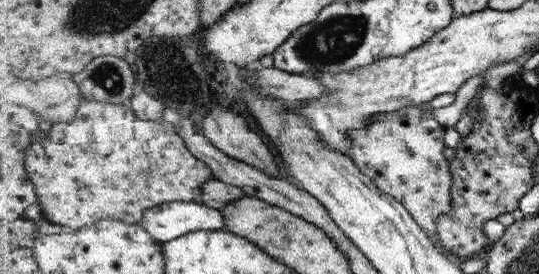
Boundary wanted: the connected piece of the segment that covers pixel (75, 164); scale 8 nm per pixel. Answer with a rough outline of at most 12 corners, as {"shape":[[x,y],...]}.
{"shape":[[83,97],[26,159],[67,230],[203,201],[167,120]]}

